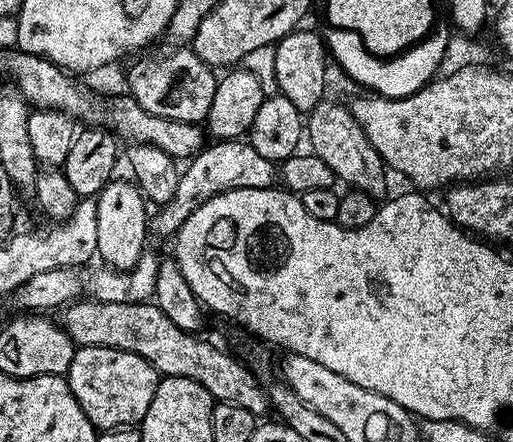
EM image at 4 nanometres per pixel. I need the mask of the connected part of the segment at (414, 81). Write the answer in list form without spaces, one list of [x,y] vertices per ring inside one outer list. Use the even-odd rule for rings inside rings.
[[[325,27],[322,39],[327,51],[336,55],[336,60],[357,80],[365,84],[365,89],[381,96],[409,96],[414,94],[425,84],[429,83],[437,75],[437,68],[442,62],[443,51],[446,50],[449,29],[433,27],[432,31],[420,41],[419,44],[411,45],[407,50],[393,55],[391,58],[381,58],[370,51],[369,45],[363,39],[357,38],[351,28]]]

